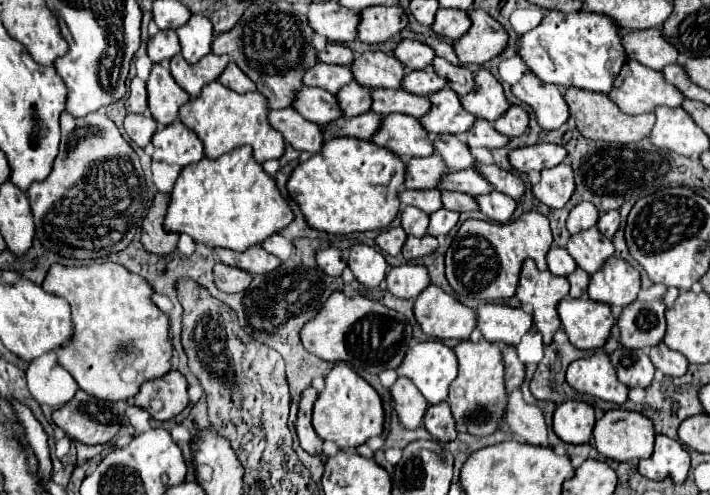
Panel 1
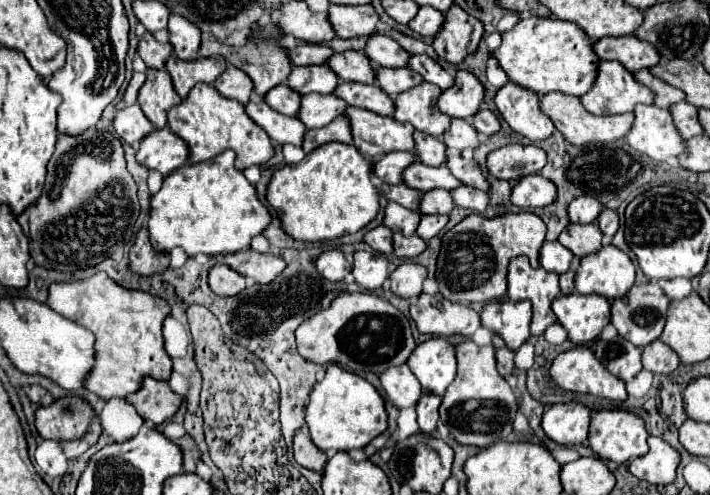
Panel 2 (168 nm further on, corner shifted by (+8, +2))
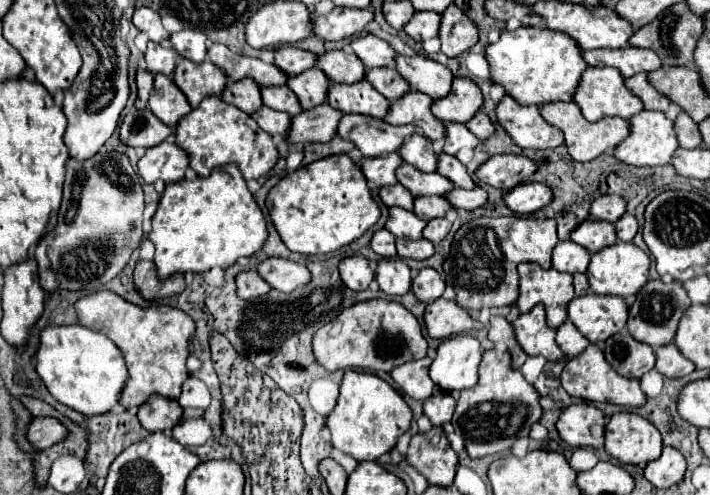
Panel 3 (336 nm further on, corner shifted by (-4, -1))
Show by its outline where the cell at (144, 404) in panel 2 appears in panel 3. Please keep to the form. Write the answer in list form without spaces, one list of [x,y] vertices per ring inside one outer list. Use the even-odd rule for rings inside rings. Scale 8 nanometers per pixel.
[[[154,395],[146,405],[138,409],[138,419],[144,429],[150,433],[156,431],[168,431],[172,429],[182,417],[182,407],[174,399],[164,399],[160,395]]]

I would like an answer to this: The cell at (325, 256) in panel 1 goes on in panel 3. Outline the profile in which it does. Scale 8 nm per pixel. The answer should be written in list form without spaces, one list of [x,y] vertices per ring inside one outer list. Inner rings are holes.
[[[350,255],[340,261],[340,277],[352,291],[366,291],[374,279],[374,271],[362,255]]]

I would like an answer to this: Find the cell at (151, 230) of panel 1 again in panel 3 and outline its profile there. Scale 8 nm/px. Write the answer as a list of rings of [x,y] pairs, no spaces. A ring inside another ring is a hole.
[[[138,261],[134,269],[134,287],[136,291],[148,299],[162,299],[172,297],[184,291],[184,277],[178,273],[176,277],[170,277],[168,281],[158,281],[156,277],[156,265],[152,261]]]

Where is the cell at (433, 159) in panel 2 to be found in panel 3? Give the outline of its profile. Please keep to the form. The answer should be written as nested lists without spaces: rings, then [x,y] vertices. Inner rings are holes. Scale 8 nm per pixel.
[[[420,133],[410,135],[410,139],[400,147],[400,157],[404,163],[414,165],[422,173],[432,173],[436,171],[436,153],[430,141],[424,141]]]

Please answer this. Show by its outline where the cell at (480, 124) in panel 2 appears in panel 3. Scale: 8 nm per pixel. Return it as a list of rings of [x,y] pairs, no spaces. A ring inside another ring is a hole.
[[[478,111],[478,113],[466,123],[466,127],[468,127],[480,141],[492,137],[492,133],[494,133],[494,125],[492,125],[492,121],[488,119],[488,115],[486,115],[484,111]]]

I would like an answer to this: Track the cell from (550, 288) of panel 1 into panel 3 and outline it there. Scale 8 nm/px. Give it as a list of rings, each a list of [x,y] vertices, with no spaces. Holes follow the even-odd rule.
[[[520,263],[518,265],[520,273],[520,297],[516,301],[520,313],[528,313],[534,305],[542,303],[546,307],[546,321],[552,329],[558,329],[566,321],[566,307],[570,299],[574,297],[574,287],[572,287],[572,275],[560,273],[556,269],[542,269],[536,263]]]

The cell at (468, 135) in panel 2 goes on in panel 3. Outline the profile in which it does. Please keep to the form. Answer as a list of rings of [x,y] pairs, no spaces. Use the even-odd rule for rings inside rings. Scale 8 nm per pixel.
[[[444,123],[444,129],[446,129],[444,153],[448,155],[456,155],[462,147],[474,149],[480,143],[480,139],[476,139],[476,135],[472,135],[462,123]]]

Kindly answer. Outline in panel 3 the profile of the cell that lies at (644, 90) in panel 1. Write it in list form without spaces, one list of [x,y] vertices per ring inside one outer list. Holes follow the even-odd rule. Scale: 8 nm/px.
[[[608,67],[584,69],[572,101],[576,101],[588,121],[598,121],[600,117],[630,119],[644,109],[640,99],[624,89],[624,79],[616,69]]]

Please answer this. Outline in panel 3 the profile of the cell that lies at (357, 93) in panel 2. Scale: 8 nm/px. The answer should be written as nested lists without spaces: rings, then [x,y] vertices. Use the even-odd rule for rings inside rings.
[[[364,79],[352,85],[330,83],[326,101],[340,113],[360,113],[376,119],[384,119],[384,113],[388,113],[390,105],[390,101],[376,89],[372,89]]]

